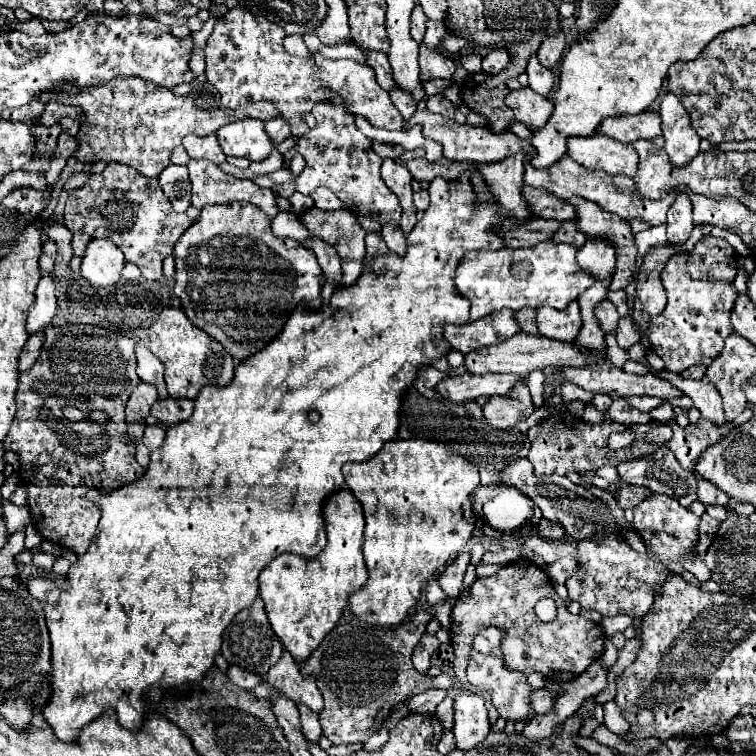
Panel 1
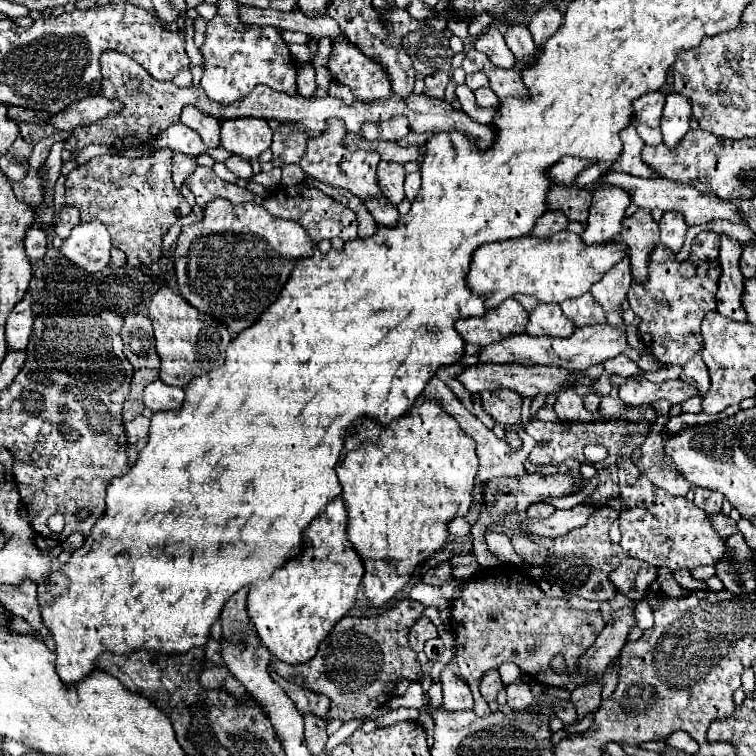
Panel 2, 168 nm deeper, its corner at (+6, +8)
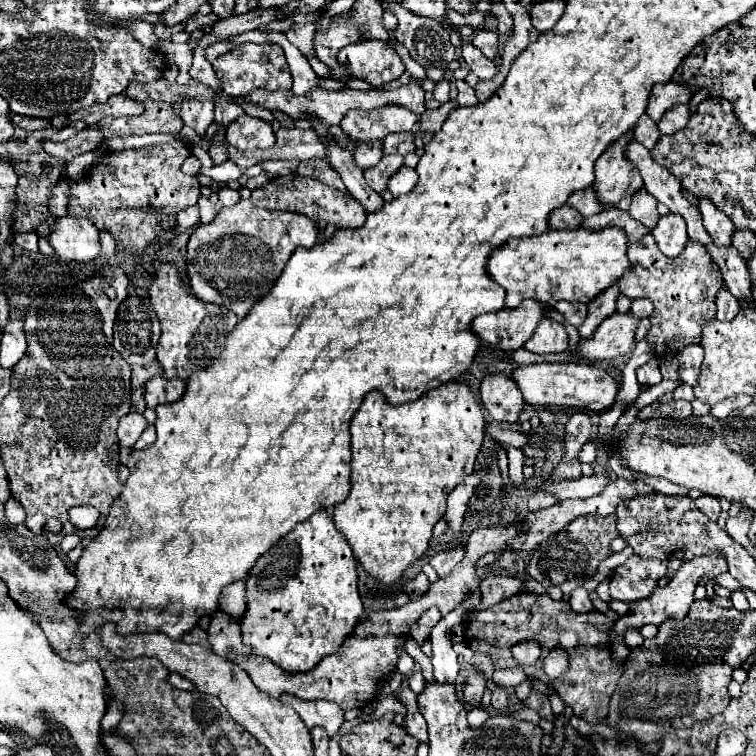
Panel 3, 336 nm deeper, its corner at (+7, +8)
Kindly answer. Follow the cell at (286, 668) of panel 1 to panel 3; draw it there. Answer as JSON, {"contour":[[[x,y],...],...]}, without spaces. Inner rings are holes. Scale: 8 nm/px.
{"contour":[[[280,696],[280,702],[292,706],[300,718],[304,720],[304,724],[312,730],[314,726],[320,726],[326,730],[326,734],[332,738],[338,734],[340,726],[344,724],[344,710],[338,708],[338,704],[334,702],[326,702],[326,700],[298,700],[296,696]]]}

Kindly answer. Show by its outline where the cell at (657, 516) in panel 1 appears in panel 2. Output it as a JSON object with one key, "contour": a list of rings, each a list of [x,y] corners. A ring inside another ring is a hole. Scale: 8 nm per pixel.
{"contour":[[[621,456],[617,460],[619,466],[619,486],[621,486],[621,512],[619,512],[619,520],[621,520],[621,548],[625,550],[625,554],[639,558],[651,566],[665,566],[669,570],[685,570],[685,568],[697,568],[703,564],[715,564],[723,550],[723,538],[717,536],[707,520],[707,512],[697,508],[693,502],[689,502],[687,498],[681,496],[669,496],[665,494],[661,488],[653,486],[641,472],[639,468],[633,464],[631,458]]]}

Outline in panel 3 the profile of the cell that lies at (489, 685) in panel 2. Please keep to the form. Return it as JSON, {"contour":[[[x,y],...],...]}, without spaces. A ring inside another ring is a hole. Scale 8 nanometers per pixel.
{"contour":[[[470,674],[462,686],[462,702],[478,706],[482,692],[486,688],[486,680],[482,674]]]}

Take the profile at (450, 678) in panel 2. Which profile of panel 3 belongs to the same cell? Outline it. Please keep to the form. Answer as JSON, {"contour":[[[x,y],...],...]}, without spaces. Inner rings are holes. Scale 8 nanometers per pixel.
{"contour":[[[462,606],[454,608],[450,614],[442,616],[440,622],[432,628],[430,632],[430,642],[432,642],[432,666],[434,666],[434,680],[446,682],[446,680],[456,680],[460,664],[458,656],[452,650],[452,642],[448,638],[450,628],[462,624],[468,620],[468,610]]]}

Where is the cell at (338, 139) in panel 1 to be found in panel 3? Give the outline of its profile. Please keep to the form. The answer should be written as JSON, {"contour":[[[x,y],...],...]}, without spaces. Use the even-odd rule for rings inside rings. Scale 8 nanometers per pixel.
{"contour":[[[382,140],[358,144],[358,148],[354,150],[354,160],[356,160],[358,168],[362,168],[362,170],[366,170],[368,166],[376,166],[382,156],[384,156],[384,152],[382,152]]]}

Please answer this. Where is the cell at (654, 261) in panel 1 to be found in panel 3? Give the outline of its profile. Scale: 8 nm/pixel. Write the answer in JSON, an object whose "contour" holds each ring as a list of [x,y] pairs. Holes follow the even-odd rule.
{"contour":[[[642,186],[638,192],[634,192],[632,196],[632,204],[630,204],[630,216],[638,222],[642,222],[644,226],[648,226],[650,230],[656,226],[658,222],[658,212],[656,212],[656,200],[654,196],[650,196],[650,192],[646,192],[646,188]]]}

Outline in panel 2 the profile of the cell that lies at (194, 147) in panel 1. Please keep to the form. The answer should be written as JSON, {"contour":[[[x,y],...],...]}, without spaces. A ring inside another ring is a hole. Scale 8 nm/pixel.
{"contour":[[[187,106],[181,112],[181,122],[189,126],[191,130],[195,130],[207,148],[219,146],[219,120],[217,118],[203,114],[193,106]]]}

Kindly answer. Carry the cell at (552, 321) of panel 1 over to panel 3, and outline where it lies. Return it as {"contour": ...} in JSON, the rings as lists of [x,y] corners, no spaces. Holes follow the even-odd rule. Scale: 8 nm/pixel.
{"contour":[[[544,318],[538,324],[534,336],[524,344],[524,348],[534,354],[564,352],[568,348],[568,334],[562,324],[550,320],[550,318]]]}

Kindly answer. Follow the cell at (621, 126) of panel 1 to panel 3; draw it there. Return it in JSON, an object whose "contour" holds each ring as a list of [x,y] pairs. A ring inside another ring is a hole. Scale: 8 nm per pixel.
{"contour":[[[666,82],[666,84],[654,84],[646,114],[656,122],[664,116],[664,112],[674,106],[674,104],[686,104],[692,98],[692,88],[686,84],[676,84],[676,82]]]}

